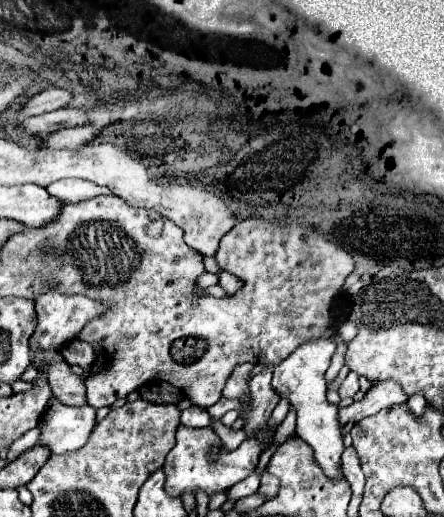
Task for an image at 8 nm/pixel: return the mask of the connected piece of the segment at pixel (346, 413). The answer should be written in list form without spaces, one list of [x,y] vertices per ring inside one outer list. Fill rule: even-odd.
[[[392,380],[376,382],[374,388],[362,400],[350,404],[348,408],[340,408],[338,420],[342,426],[346,426],[348,422],[360,422],[362,418],[372,416],[374,412],[380,412],[382,408],[402,404],[406,400],[408,400],[408,396],[402,392],[402,388],[396,382],[392,382]]]

